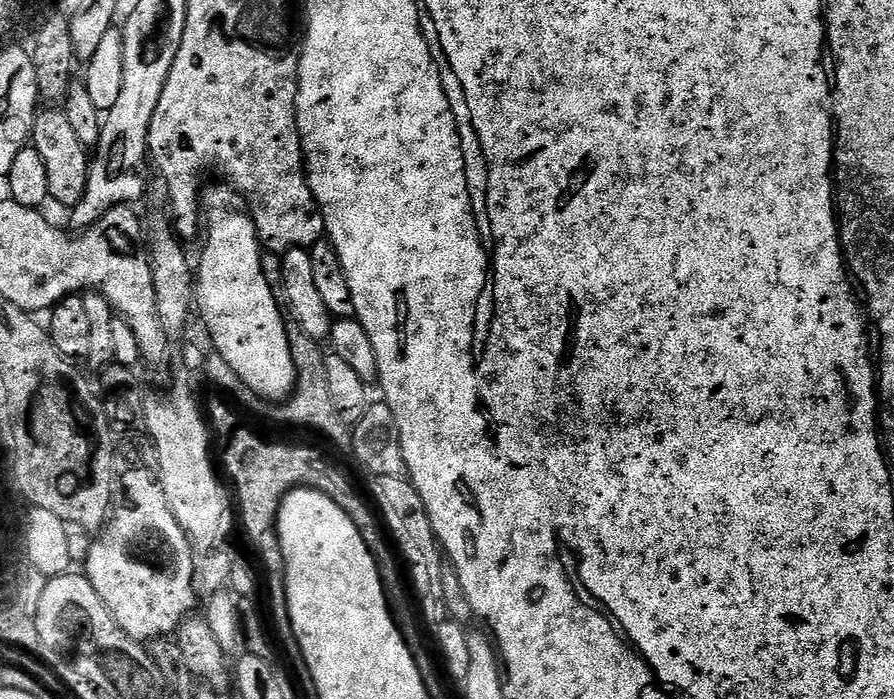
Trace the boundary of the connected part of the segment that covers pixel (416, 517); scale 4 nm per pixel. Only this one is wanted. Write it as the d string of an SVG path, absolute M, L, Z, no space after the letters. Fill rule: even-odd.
M373 475L370 481L372 481L371 503L378 509L391 539L395 541L398 548L400 543L400 548L404 551L409 566L412 567L412 584L416 587L417 598L420 599L419 615L421 617L424 615L429 620L429 625L441 624L448 619L446 598L442 598L442 570L440 569L442 552L438 547L436 535L432 533L426 506L407 475L394 477Z

